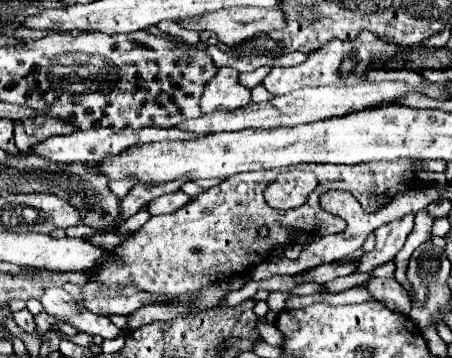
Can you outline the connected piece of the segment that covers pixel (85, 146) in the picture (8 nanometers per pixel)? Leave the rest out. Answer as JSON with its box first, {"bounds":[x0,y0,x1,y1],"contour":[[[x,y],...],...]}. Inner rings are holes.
{"bounds":[30,127,198,161],"contour":[[[144,127],[144,129],[84,129],[84,131],[74,131],[66,137],[50,137],[48,141],[42,141],[36,145],[30,155],[40,155],[48,157],[50,161],[100,161],[100,157],[110,157],[116,153],[122,153],[124,149],[130,149],[132,145],[144,145],[144,143],[154,143],[154,141],[176,141],[176,139],[192,139],[198,137],[194,133],[184,133],[182,129],[176,127]]]}

